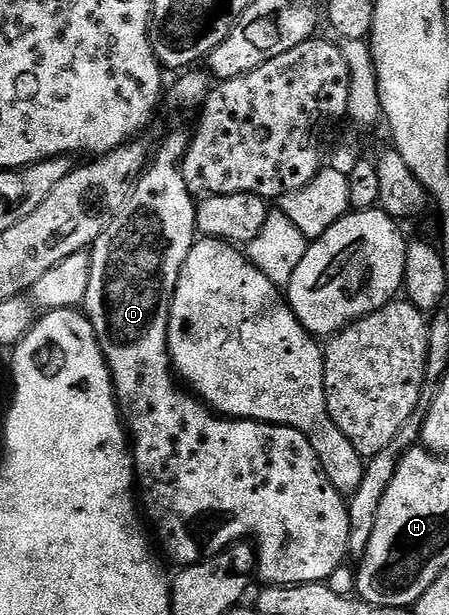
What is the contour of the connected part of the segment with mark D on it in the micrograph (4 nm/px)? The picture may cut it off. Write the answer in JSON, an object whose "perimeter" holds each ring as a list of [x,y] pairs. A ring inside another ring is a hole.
{"perimeter":[[[179,126],[179,127],[177,127],[177,128],[176,128],[176,130],[171,130],[171,131],[169,131],[169,132],[168,132],[168,134],[167,134],[167,135],[165,135],[165,136],[164,136],[164,138],[163,138],[163,143],[161,143],[161,144],[160,144],[160,146],[159,146],[159,150],[158,150],[158,146],[157,146],[157,149],[156,149],[156,150],[155,150],[155,151],[154,151],[154,154],[153,154],[153,157],[152,157],[152,158],[151,158],[151,159],[150,159],[150,162],[149,162],[149,165],[148,165],[148,167],[147,167],[147,169],[146,169],[146,170],[144,170],[144,171],[143,171],[143,175],[141,175],[141,176],[140,176],[140,177],[139,177],[139,182],[138,182],[138,183],[137,183],[137,185],[135,185],[135,186],[134,186],[134,188],[133,188],[133,189],[132,189],[132,190],[131,190],[131,195],[129,195],[129,196],[128,196],[128,198],[127,198],[127,202],[126,202],[126,203],[125,203],[125,204],[124,204],[124,206],[123,206],[123,207],[122,207],[122,208],[121,208],[121,209],[120,209],[120,210],[119,210],[119,211],[117,211],[117,213],[115,213],[115,215],[114,215],[114,216],[113,216],[113,220],[112,220],[112,221],[111,221],[111,223],[110,223],[110,224],[109,224],[109,225],[108,225],[108,226],[107,226],[107,227],[106,227],[106,228],[105,228],[105,232],[101,232],[101,236],[100,236],[100,237],[99,237],[99,238],[98,238],[98,240],[96,240],[96,241],[95,241],[95,245],[94,245],[94,246],[92,246],[92,247],[90,247],[90,250],[89,250],[89,253],[90,253],[90,255],[91,255],[91,271],[90,271],[90,272],[89,272],[89,288],[88,288],[88,289],[87,289],[87,291],[86,291],[86,292],[85,292],[85,300],[84,300],[84,301],[83,301],[83,305],[82,305],[82,307],[81,307],[81,309],[82,309],[82,311],[83,311],[83,313],[84,313],[84,314],[86,314],[86,315],[87,315],[87,319],[88,319],[88,320],[89,320],[89,321],[91,321],[91,323],[92,323],[92,324],[93,324],[93,332],[94,332],[94,333],[95,333],[95,335],[96,335],[96,336],[97,336],[97,340],[98,340],[98,341],[99,341],[99,347],[100,347],[100,348],[101,348],[101,352],[102,352],[102,353],[103,353],[103,355],[104,355],[104,356],[105,356],[105,360],[106,360],[106,361],[107,361],[107,367],[108,367],[108,368],[109,368],[109,372],[110,372],[110,373],[111,373],[111,379],[112,379],[112,380],[113,380],[113,384],[114,384],[114,385],[115,385],[115,400],[116,400],[116,402],[118,402],[118,404],[119,404],[119,413],[120,413],[120,415],[121,415],[121,417],[122,417],[122,419],[123,419],[123,421],[124,421],[124,423],[125,423],[125,429],[126,429],[126,431],[127,431],[127,433],[128,433],[128,435],[129,435],[129,445],[130,445],[130,447],[131,447],[131,449],[132,449],[132,451],[133,451],[133,457],[134,457],[134,460],[135,460],[135,477],[136,477],[136,479],[137,479],[137,486],[138,486],[138,489],[139,489],[139,490],[140,490],[140,491],[141,491],[141,506],[142,506],[142,509],[143,509],[143,510],[144,510],[144,511],[145,511],[145,518],[146,518],[146,521],[147,521],[147,522],[148,522],[148,523],[149,523],[149,526],[150,526],[150,529],[151,529],[151,530],[152,530],[152,531],[153,531],[153,534],[154,534],[154,530],[153,530],[153,529],[155,529],[155,534],[156,534],[156,535],[155,535],[155,534],[154,534],[154,537],[155,537],[155,538],[156,538],[156,539],[157,539],[157,542],[158,542],[158,538],[157,538],[157,537],[159,537],[159,542],[160,542],[160,544],[161,544],[161,545],[163,545],[163,550],[164,550],[164,552],[165,552],[165,553],[167,553],[167,554],[168,554],[168,556],[169,556],[169,557],[171,557],[171,558],[172,558],[172,560],[173,560],[173,561],[175,561],[175,562],[179,562],[179,563],[178,563],[178,565],[179,565],[179,566],[180,566],[180,567],[184,567],[184,566],[196,566],[196,564],[198,564],[198,563],[199,563],[199,562],[206,562],[206,561],[207,561],[207,559],[208,559],[208,558],[212,558],[212,557],[213,557],[213,556],[214,556],[214,554],[219,554],[219,553],[220,553],[220,552],[222,552],[222,551],[223,551],[223,550],[226,550],[226,549],[227,549],[227,547],[228,547],[228,546],[230,546],[230,545],[231,545],[231,543],[232,543],[232,542],[241,542],[241,541],[244,541],[244,540],[250,540],[250,541],[251,541],[251,542],[252,542],[252,543],[253,543],[253,545],[254,545],[254,547],[255,547],[255,561],[256,561],[256,563],[257,563],[257,574],[258,574],[258,577],[259,577],[259,578],[260,578],[260,579],[261,579],[261,578],[262,578],[262,577],[263,577],[263,578],[264,578],[264,579],[263,579],[263,580],[262,580],[262,581],[263,581],[263,582],[264,582],[264,583],[266,583],[266,585],[269,585],[269,586],[296,586],[296,585],[297,585],[297,584],[309,584],[309,583],[310,583],[310,582],[326,582],[326,580],[327,580],[327,578],[328,578],[328,577],[329,577],[329,576],[333,576],[333,572],[337,572],[337,568],[338,568],[338,567],[339,567],[339,566],[342,566],[342,565],[344,565],[344,563],[346,563],[346,562],[347,562],[347,561],[348,561],[348,558],[349,558],[349,555],[348,555],[348,552],[347,552],[347,545],[348,545],[348,544],[349,544],[349,512],[348,512],[348,511],[347,511],[347,498],[346,498],[346,497],[344,497],[344,495],[341,495],[341,494],[339,494],[339,493],[338,493],[338,492],[337,492],[337,488],[333,488],[333,484],[329,484],[329,480],[328,480],[328,479],[327,479],[327,477],[326,477],[326,476],[325,476],[325,472],[324,472],[324,471],[323,471],[323,469],[322,469],[322,468],[321,468],[321,460],[320,460],[320,459],[319,459],[319,457],[318,457],[318,456],[317,456],[317,452],[316,452],[316,451],[315,451],[315,446],[314,446],[314,445],[313,445],[313,444],[309,444],[309,440],[308,440],[308,439],[307,439],[307,438],[306,438],[306,436],[304,436],[304,434],[303,434],[303,433],[302,433],[302,432],[300,432],[300,431],[299,431],[299,430],[294,430],[294,429],[293,429],[293,428],[289,428],[289,427],[288,427],[288,426],[278,426],[278,425],[277,425],[277,424],[273,424],[273,423],[272,423],[272,422],[250,422],[250,421],[249,421],[249,419],[248,419],[248,418],[224,418],[224,417],[222,417],[222,416],[220,416],[220,415],[218,415],[218,414],[216,414],[216,413],[215,413],[215,411],[214,411],[214,410],[212,410],[212,409],[211,409],[211,407],[210,407],[210,406],[208,406],[208,405],[207,405],[207,403],[206,403],[206,402],[204,402],[204,401],[202,401],[202,400],[200,400],[200,399],[199,399],[199,398],[198,398],[198,397],[196,397],[196,395],[195,395],[195,394],[194,394],[194,393],[191,393],[191,392],[188,392],[188,391],[187,391],[187,390],[186,390],[186,389],[184,389],[184,387],[183,387],[183,386],[182,386],[182,385],[180,385],[180,383],[179,383],[179,382],[178,382],[178,381],[177,381],[177,375],[176,375],[176,373],[175,373],[175,371],[174,371],[174,369],[173,369],[173,367],[172,367],[172,365],[171,365],[171,357],[170,357],[170,356],[169,356],[169,348],[168,348],[168,347],[167,347],[167,337],[168,337],[168,336],[169,336],[169,308],[170,308],[170,307],[171,307],[171,301],[172,301],[172,300],[173,300],[173,292],[174,292],[174,291],[175,291],[175,289],[176,289],[176,288],[177,288],[177,280],[178,280],[178,279],[179,279],[179,273],[180,273],[180,272],[181,272],[181,268],[182,268],[182,267],[183,267],[183,265],[184,265],[184,264],[185,264],[185,260],[186,260],[186,259],[187,259],[187,257],[188,257],[188,256],[189,256],[189,252],[190,252],[190,251],[191,251],[191,249],[192,249],[192,248],[193,248],[193,247],[194,247],[194,246],[195,246],[195,244],[196,244],[196,241],[197,241],[197,231],[196,231],[196,229],[195,229],[195,208],[196,208],[196,205],[197,205],[197,202],[196,202],[196,199],[195,199],[195,198],[194,198],[194,197],[193,197],[193,195],[191,195],[191,193],[190,193],[190,192],[189,192],[189,188],[188,188],[188,187],[187,187],[187,185],[186,185],[186,184],[185,184],[185,176],[184,176],[184,175],[183,175],[183,168],[182,168],[182,164],[183,164],[183,157],[184,157],[184,156],[185,156],[185,152],[186,152],[186,151],[187,151],[187,149],[188,149],[188,148],[189,148],[189,144],[190,144],[190,143],[191,143],[191,136],[192,136],[192,131],[191,131],[191,130],[190,130],[190,129],[188,129],[188,130],[186,130],[186,128],[185,128],[185,127],[183,127],[183,126]]]}

